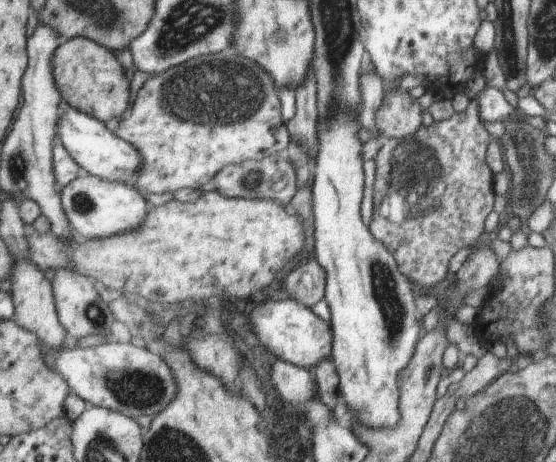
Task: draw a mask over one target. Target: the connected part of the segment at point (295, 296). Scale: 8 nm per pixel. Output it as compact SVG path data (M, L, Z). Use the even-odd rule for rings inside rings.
M316 259L304 260L284 283L283 296L311 307L325 298L326 270Z

